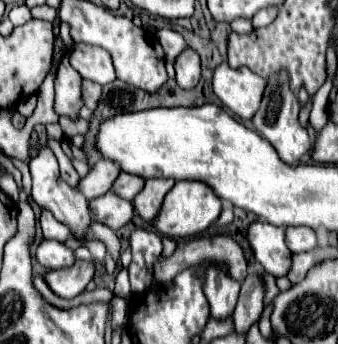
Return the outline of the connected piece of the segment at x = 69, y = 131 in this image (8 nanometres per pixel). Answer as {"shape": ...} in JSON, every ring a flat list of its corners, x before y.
{"shape":[[61,116,59,118,59,124,63,130,64,135,68,138,71,138,75,135,84,136,89,131,89,122,82,118,71,120,66,116]]}

